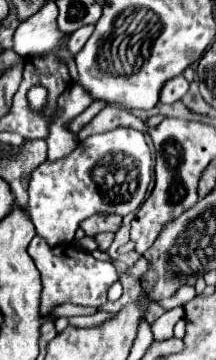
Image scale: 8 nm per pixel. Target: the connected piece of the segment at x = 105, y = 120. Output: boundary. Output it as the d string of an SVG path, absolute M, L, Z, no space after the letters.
M104 107L78 135L80 135L80 139L86 139L88 135L102 133L102 131L108 131L112 127L122 127L122 125L128 125L134 129L146 129L146 125L142 125L142 121L138 117L134 117L132 113L128 113L126 109Z

